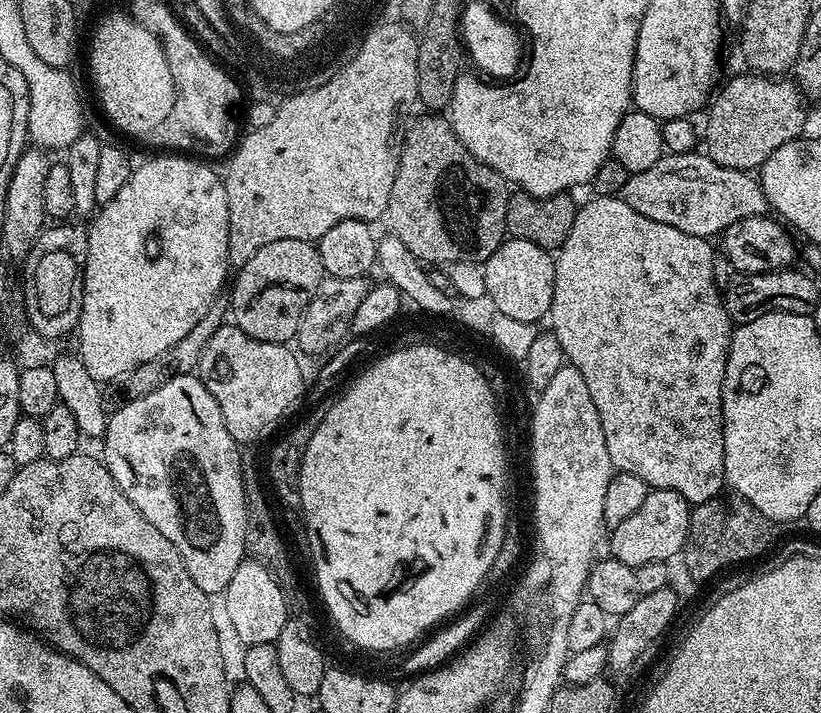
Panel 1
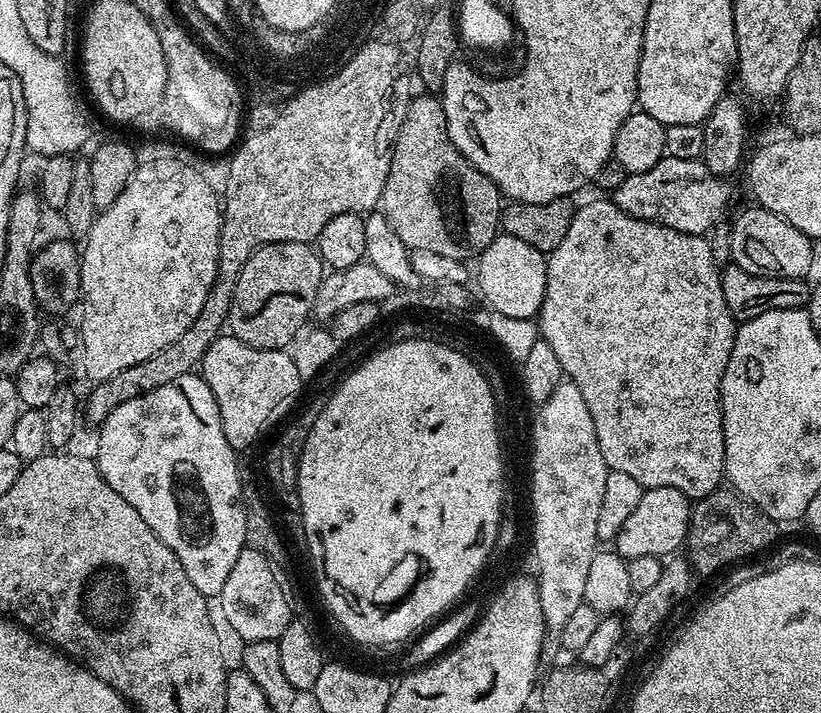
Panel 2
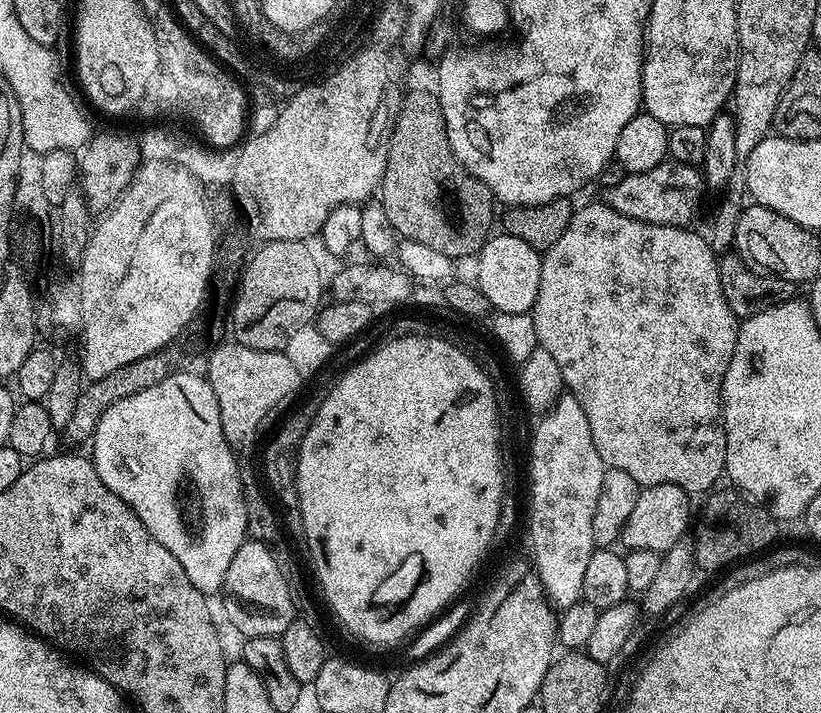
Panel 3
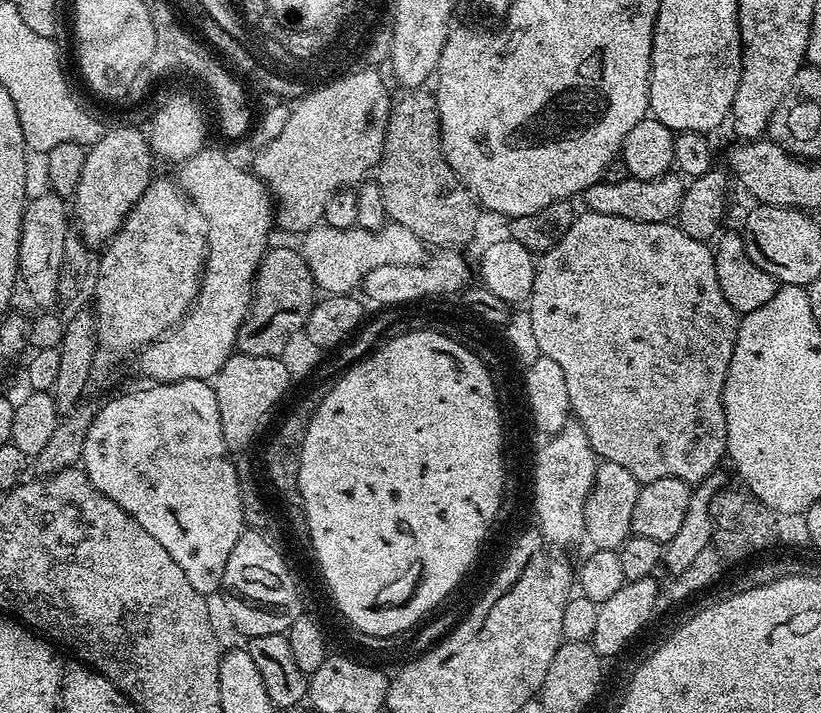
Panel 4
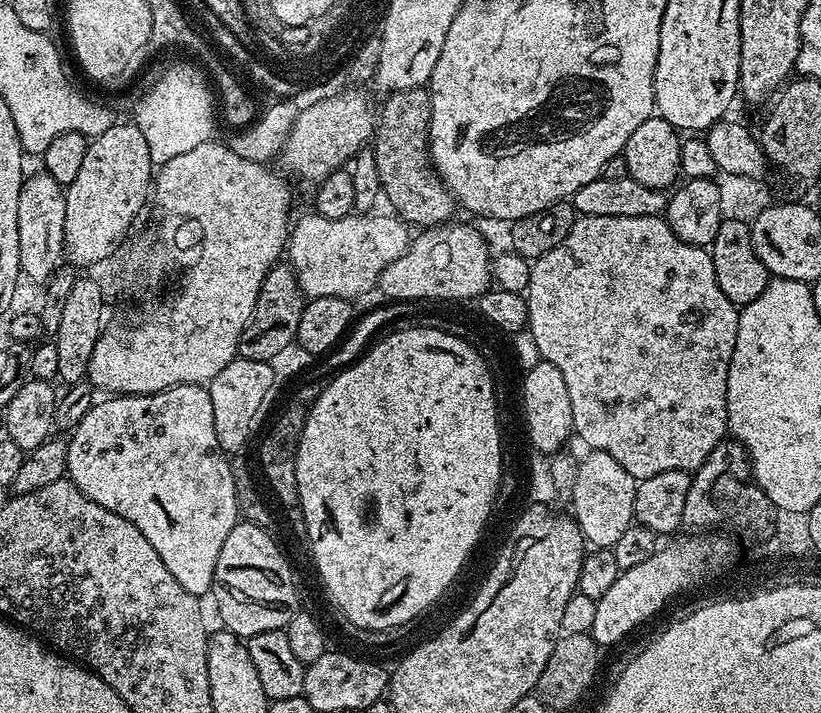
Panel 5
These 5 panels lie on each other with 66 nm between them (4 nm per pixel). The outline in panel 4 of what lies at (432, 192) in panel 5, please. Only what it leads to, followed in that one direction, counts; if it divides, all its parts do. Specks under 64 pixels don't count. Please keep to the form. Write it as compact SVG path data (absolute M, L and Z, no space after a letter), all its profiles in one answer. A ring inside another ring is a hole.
M419 90L406 93L405 96L406 99L394 104L388 114L384 154L374 169L374 181L381 188L385 214L391 223L406 226L406 230L418 234L426 246L436 250L463 249L463 244L470 243L476 232L482 209L467 186L460 181L460 176L454 174L450 162L446 162L440 141L440 119L435 95L428 90Z

